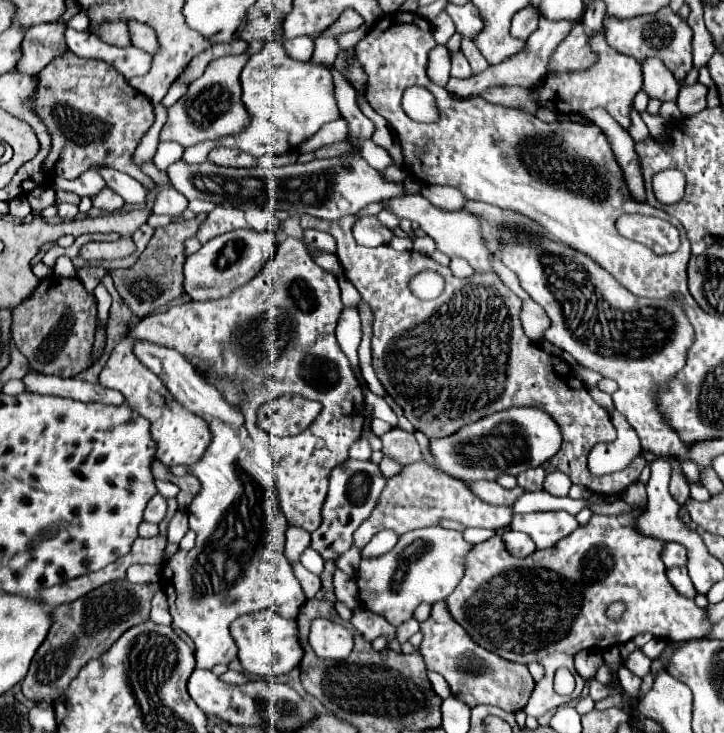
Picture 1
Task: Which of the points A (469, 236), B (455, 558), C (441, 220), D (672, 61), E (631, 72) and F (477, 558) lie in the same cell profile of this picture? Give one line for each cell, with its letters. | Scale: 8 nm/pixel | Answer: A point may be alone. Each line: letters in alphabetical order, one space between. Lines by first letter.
A C
B
D
E
F

